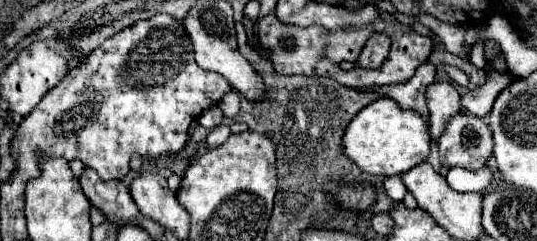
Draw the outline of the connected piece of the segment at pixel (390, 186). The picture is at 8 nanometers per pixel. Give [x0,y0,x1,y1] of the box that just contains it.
[385,176,407,202]

